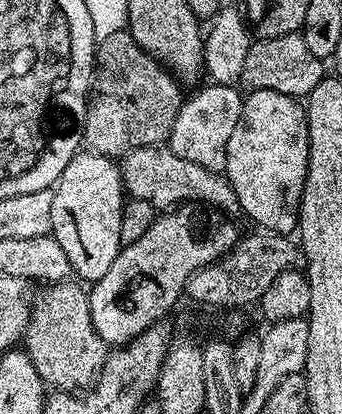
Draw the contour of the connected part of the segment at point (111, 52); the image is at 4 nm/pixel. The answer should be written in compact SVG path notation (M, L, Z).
M126 29L99 40L84 118L83 146L99 155L123 157L139 147L163 144L180 112L180 90L176 76L142 50Z

